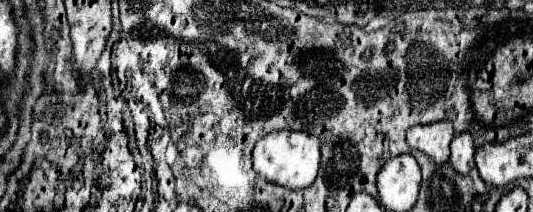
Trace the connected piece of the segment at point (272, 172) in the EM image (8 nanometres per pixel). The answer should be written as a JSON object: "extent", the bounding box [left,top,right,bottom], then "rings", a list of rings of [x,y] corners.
{"extent":[253,132,319,190],"rings":[[[271,132],[253,148],[253,170],[267,182],[283,186],[287,190],[303,190],[315,182],[319,170],[319,140],[305,132]]]}

